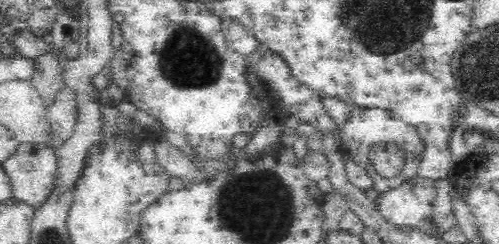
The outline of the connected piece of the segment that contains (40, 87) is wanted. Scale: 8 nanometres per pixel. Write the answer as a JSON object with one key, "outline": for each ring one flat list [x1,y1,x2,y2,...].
{"outline":[[50,54,37,56,33,61,35,61,35,74,29,81,47,108,65,86,62,77,63,65]]}

